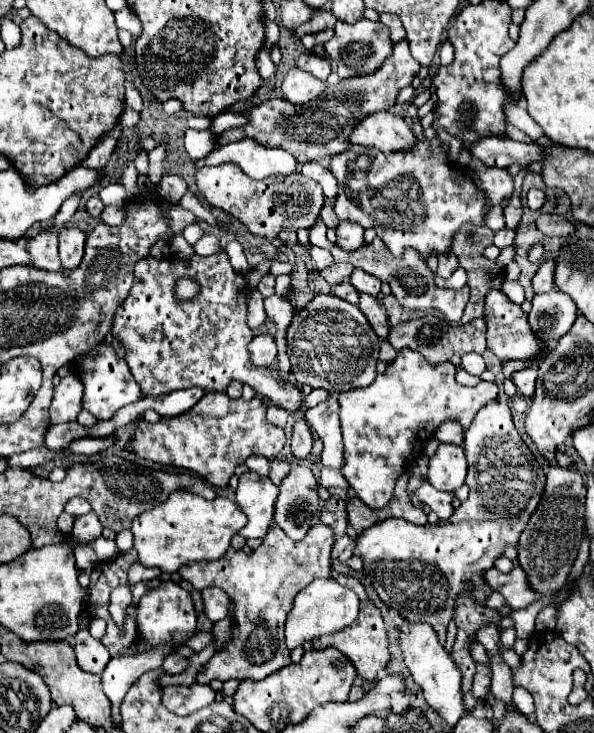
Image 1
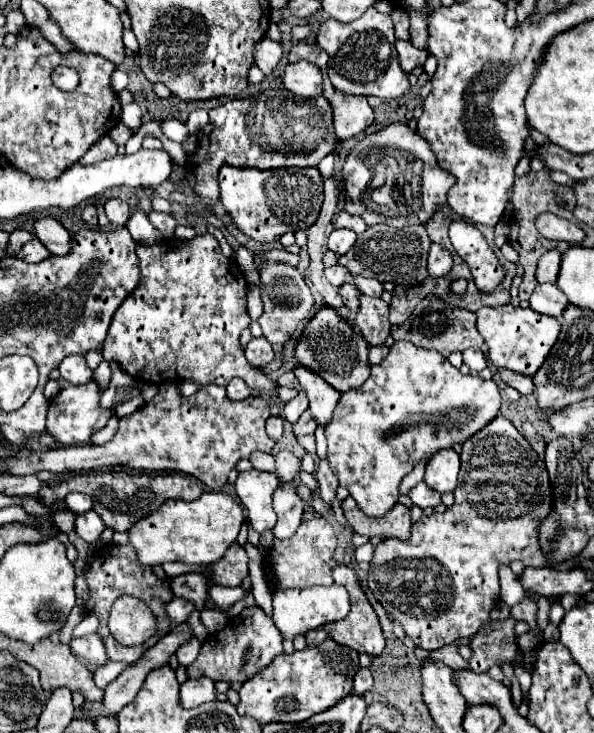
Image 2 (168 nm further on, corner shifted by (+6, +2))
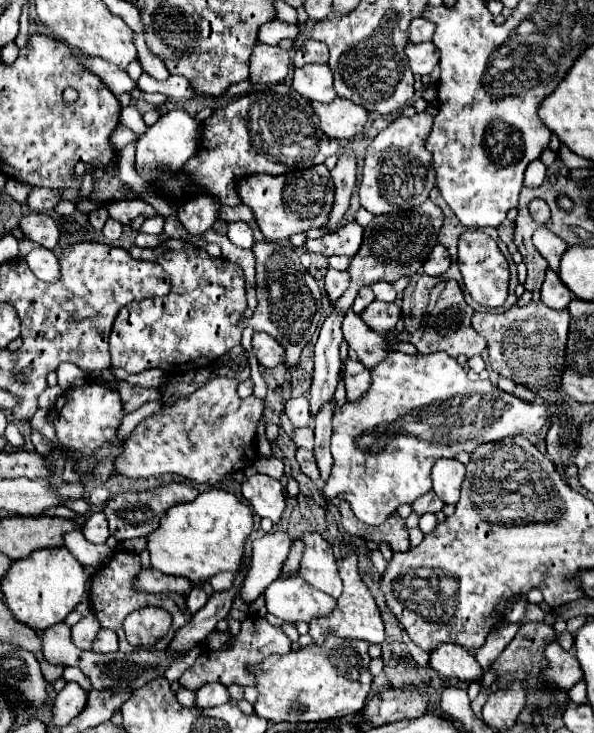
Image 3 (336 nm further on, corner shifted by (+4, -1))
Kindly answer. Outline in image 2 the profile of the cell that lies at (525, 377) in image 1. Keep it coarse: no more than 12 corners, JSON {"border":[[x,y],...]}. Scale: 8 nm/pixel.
{"border":[[499,370],[501,380],[523,396],[533,394],[533,382],[519,372]]}

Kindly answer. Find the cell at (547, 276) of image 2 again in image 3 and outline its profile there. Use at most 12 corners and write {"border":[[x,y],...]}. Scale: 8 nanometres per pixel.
{"border":[[545,227],[533,233],[533,245],[559,269],[561,255],[569,247]]}

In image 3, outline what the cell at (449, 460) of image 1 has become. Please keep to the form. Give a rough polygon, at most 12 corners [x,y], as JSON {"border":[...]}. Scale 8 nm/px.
{"border":[[439,459],[431,471],[433,491],[457,505],[465,465]]}

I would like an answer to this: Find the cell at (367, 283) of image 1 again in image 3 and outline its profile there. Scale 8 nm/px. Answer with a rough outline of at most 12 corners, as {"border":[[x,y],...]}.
{"border":[[375,283],[371,289],[379,301],[397,299],[391,283]]}

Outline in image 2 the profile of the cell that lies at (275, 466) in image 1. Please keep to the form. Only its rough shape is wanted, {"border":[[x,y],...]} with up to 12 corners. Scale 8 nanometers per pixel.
{"border":[[291,452],[275,454],[275,474],[281,482],[291,482],[301,460]]}

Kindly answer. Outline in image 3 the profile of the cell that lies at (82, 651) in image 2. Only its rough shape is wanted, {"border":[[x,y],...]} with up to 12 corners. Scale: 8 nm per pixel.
{"border":[[101,629],[93,641],[99,653],[113,653],[119,649],[117,633]]}

